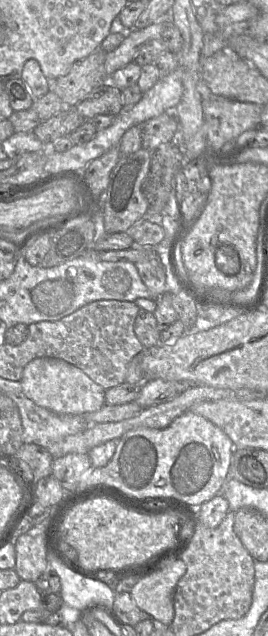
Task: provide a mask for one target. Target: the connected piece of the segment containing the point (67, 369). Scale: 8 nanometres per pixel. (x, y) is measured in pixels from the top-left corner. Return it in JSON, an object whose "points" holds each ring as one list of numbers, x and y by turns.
{"points":[[49,357,33,359,24,367,20,383,27,398,55,413,69,415,91,413,105,405,106,390,81,369,63,359]]}

